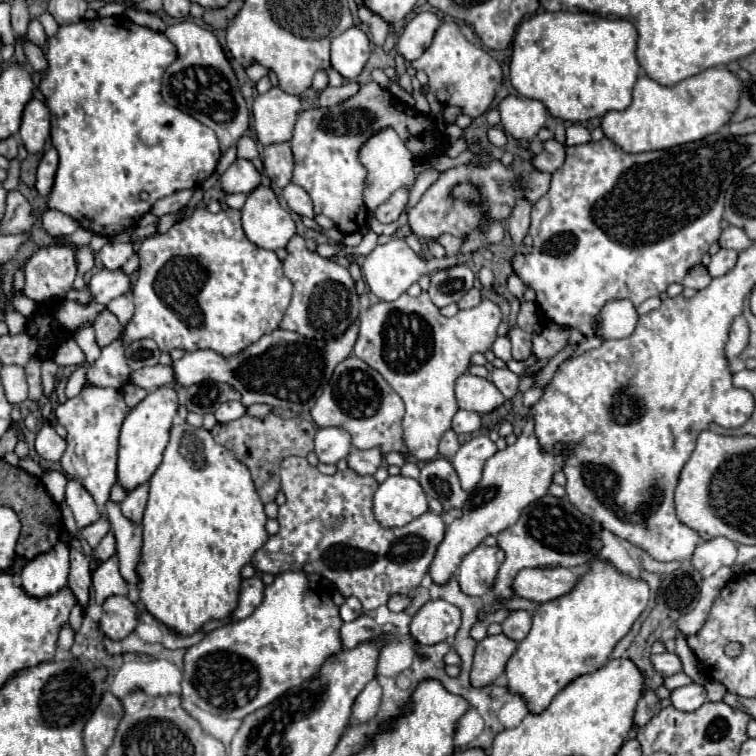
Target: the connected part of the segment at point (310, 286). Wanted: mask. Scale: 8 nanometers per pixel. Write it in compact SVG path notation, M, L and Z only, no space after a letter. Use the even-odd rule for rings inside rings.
M294 235L286 247L288 257L284 259L284 275L292 281L294 293L292 303L284 313L280 329L296 331L306 339L334 339L346 333L350 325L358 323L358 295L350 271L338 263L332 263L318 253L306 249L304 237Z

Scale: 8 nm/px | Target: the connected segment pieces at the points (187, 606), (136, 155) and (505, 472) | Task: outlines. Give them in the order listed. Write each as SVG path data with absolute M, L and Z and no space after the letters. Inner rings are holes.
M176 423L172 429L170 429L170 441L164 449L164 459L160 463L160 467L154 471L154 475L150 477L148 481L150 485L150 497L148 497L148 505L146 505L146 515L142 519L142 535L144 535L144 547L142 547L142 557L140 557L140 563L138 563L138 577L140 577L140 583L138 583L138 589L140 589L140 597L142 597L142 603L144 607L158 619L162 621L170 631L176 631L178 635L192 635L196 633L206 621L210 619L226 619L234 609L236 609L236 603L238 603L238 591L240 591L240 569L250 563L252 555L266 543L268 539L268 533L264 529L266 525L266 513L264 513L264 505L254 489L254 483L250 479L250 471L246 469L246 465L242 465L234 453L230 453L230 449L218 445L210 431L206 431L204 427L192 427L190 423Z
M120 15L120 17L104 17L104 19L98 17L98 19L92 19L92 21L78 21L78 23L60 27L58 33L52 39L48 39L46 57L48 57L50 69L42 77L40 91L46 97L46 105L48 105L50 113L52 113L52 145L58 149L58 155L60 155L58 173L56 173L56 179L54 179L52 193L48 197L48 207L50 209L58 209L58 211L74 217L84 229L90 229L96 235L114 237L116 233L124 231L126 227L134 227L140 221L140 217L150 211L154 201L166 197L166 195L172 195L174 191L180 191L180 189L200 187L214 173L216 163L220 159L220 147L218 147L218 139L214 137L214 131L206 129L206 125L202 125L200 121L196 121L188 113L182 113L180 109L170 107L170 105L166 105L162 101L160 79L162 79L166 67L170 63L174 63L174 59L176 59L176 47L166 39L164 33L140 27L140 25L132 23L128 17L124 17L124 15ZM140 191L146 191L150 195L148 201L138 201Z
M526 419L522 435L516 439L516 443L508 445L504 451L498 451L494 457L490 457L490 461L486 461L480 483L468 493L466 505L462 507L462 517L454 519L448 525L446 535L438 543L436 555L428 567L428 575L436 585L448 583L450 577L456 575L464 555L476 549L484 541L484 537L498 535L506 527L514 525L526 505L546 495L546 489L552 483L552 475L562 469L564 449L568 447L558 445L554 453L544 453L534 435L532 419Z

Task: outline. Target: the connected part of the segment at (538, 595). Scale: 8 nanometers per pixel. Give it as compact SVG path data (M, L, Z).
M564 567L522 569L514 581L514 591L518 597L546 603L570 593L578 579L580 573Z

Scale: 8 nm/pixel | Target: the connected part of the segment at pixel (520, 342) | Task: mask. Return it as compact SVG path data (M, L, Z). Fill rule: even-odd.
M512 327L508 339L512 343L512 357L516 361L524 361L530 357L530 353L532 353L532 335L530 333L522 331L520 327Z

